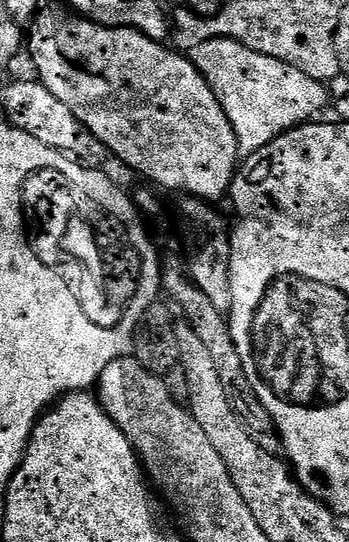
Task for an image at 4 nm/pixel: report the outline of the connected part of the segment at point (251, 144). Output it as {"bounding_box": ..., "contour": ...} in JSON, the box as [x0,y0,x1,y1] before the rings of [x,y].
{"bounding_box":[190,40,330,158],"contour":[[[207,40],[190,50],[192,65],[206,78],[210,90],[219,98],[222,110],[230,118],[234,126],[236,141],[240,147],[240,156],[247,158],[262,150],[270,142],[274,142],[284,132],[289,132],[302,124],[307,124],[330,104],[330,92],[321,81],[302,74],[294,66],[282,62],[278,58],[270,58],[266,54],[258,54],[237,40]]]}

